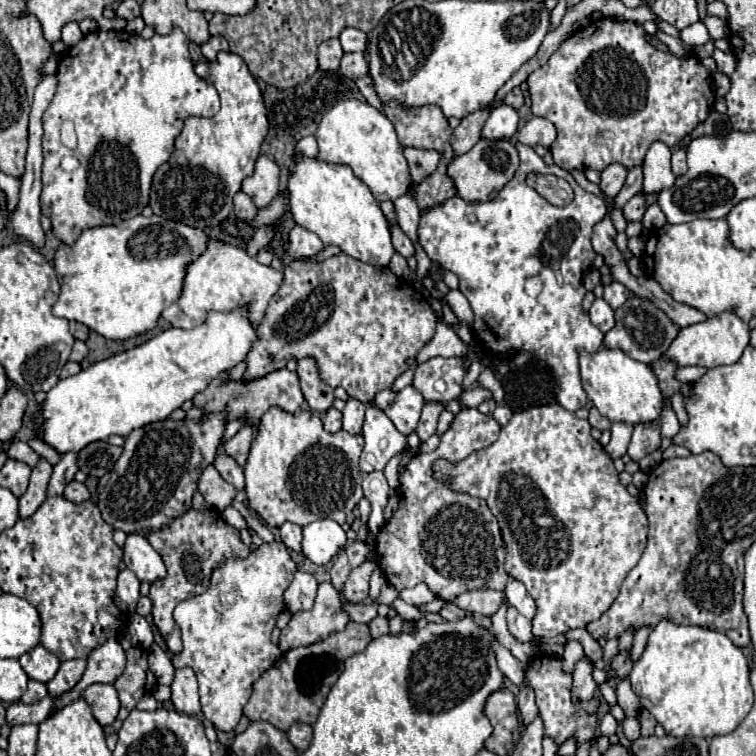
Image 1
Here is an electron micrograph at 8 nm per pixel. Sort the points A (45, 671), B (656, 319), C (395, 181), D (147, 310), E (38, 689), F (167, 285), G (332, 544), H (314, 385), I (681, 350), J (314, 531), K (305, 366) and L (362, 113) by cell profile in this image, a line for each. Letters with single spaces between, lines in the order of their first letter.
A
B
C L
D F
E
G J
H K
I

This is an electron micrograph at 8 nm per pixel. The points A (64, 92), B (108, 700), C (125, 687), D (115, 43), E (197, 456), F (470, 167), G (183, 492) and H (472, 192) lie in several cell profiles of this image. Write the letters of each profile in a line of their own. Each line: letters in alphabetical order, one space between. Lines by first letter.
A D
B
C
E G
F H

